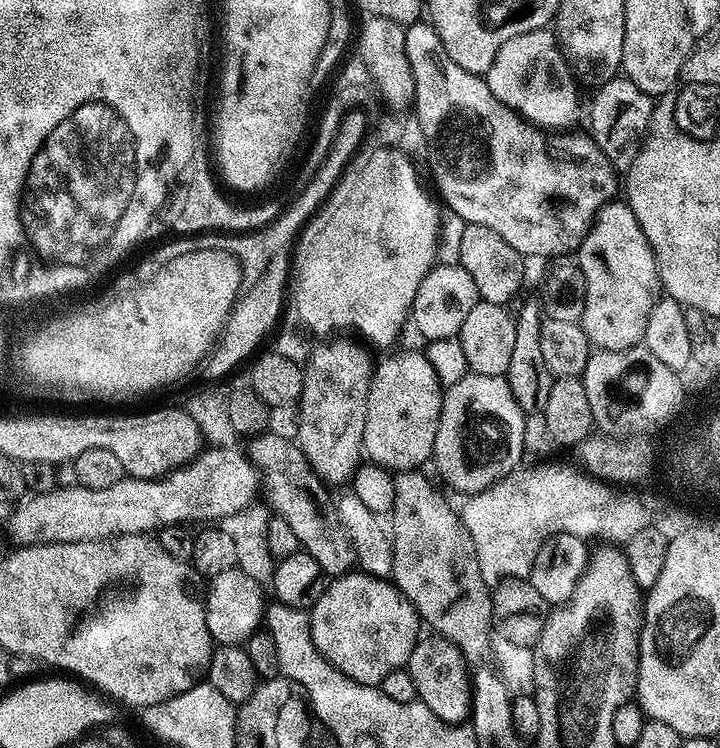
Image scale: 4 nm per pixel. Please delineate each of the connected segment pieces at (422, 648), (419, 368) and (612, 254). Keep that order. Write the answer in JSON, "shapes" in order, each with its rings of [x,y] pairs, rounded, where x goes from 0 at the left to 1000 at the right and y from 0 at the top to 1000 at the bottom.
{"shapes":[[[[615,853],[585,854],[575,864],[564,889],[575,912],[578,934],[592,943],[610,963],[622,968],[643,968],[651,961],[656,945],[653,898],[642,874],[633,870],[624,856]]],[[[546,469],[543,473],[539,473],[539,475],[546,473],[546,476],[536,477],[535,481],[531,483],[528,488],[526,488],[526,485],[524,485],[521,488],[521,491],[518,491],[518,495],[517,495],[517,509],[514,511],[514,516],[511,517],[511,536],[508,537],[508,570],[506,571],[506,603],[504,603],[504,608],[507,611],[510,611],[510,614],[513,616],[515,616],[515,619],[528,620],[528,622],[531,622],[531,624],[543,628],[546,632],[571,631],[574,628],[588,627],[590,624],[588,620],[592,619],[592,618],[596,619],[596,616],[600,615],[600,603],[603,602],[603,586],[608,580],[608,564],[611,563],[611,537],[613,537],[613,533],[614,533],[614,520],[613,520],[611,512],[608,511],[608,505],[603,500],[603,489],[597,489],[597,484],[594,483],[594,477],[593,477],[593,475],[590,475],[590,472],[588,469],[583,469],[583,471],[550,471],[550,472],[549,471],[550,469]]],[[[851,265],[833,277],[804,329],[804,342],[803,357],[814,372],[808,437],[818,461],[842,468],[885,464],[894,453],[897,425],[903,425],[919,386],[903,324],[871,270]]]]}

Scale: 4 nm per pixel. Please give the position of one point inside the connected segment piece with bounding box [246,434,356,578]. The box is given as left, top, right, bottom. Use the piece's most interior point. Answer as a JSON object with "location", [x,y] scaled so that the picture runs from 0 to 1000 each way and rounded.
{"location":[411,659]}

